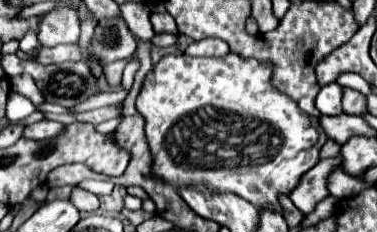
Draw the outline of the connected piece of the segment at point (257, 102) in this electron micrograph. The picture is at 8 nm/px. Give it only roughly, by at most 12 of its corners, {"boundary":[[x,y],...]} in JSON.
{"boundary":[[164,55],[152,175],[282,213],[326,135],[274,65]]}

